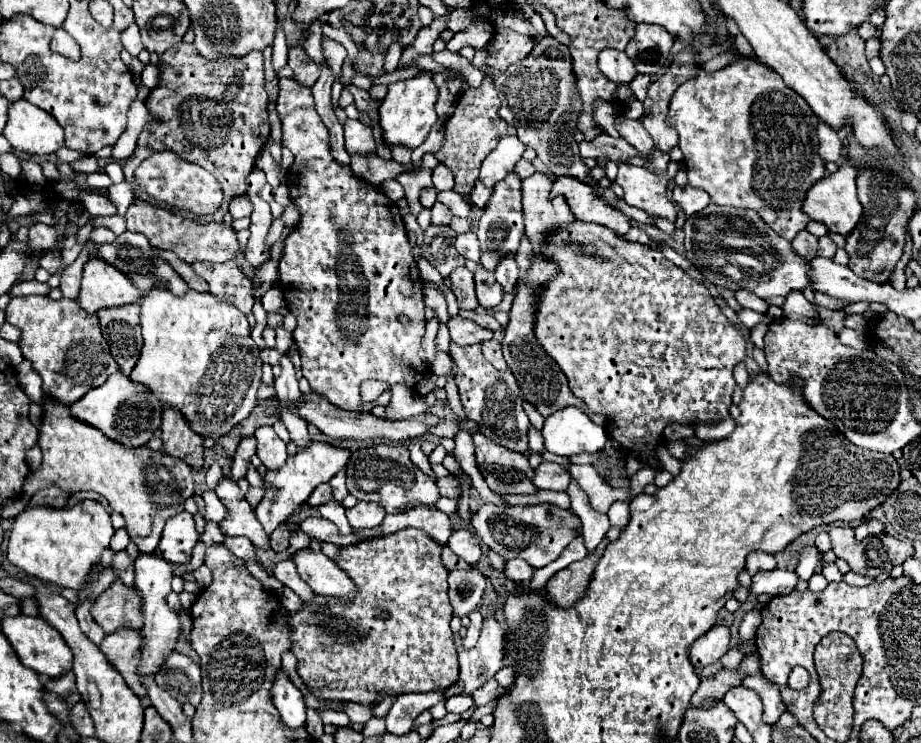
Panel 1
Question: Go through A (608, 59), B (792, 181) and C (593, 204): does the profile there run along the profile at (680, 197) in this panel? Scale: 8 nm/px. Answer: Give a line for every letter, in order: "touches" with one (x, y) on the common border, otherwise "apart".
A: apart
B: touches (701, 189)
C: apart

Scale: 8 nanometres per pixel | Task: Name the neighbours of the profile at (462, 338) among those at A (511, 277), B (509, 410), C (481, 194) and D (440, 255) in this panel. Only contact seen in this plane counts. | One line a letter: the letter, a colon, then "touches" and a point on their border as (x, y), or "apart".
A: apart
B: touches (464, 345)
C: apart
D: apart

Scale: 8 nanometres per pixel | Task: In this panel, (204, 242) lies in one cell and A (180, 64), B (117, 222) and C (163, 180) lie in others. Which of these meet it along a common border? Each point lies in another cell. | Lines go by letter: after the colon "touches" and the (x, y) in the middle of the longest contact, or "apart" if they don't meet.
A: touches (209, 221)
B: touches (125, 222)
C: touches (176, 211)

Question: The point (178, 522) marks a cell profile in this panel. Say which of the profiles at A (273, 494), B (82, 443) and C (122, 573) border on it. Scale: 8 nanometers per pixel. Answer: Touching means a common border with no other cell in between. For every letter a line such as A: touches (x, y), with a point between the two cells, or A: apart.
A: apart
B: touches (164, 526)
C: apart

